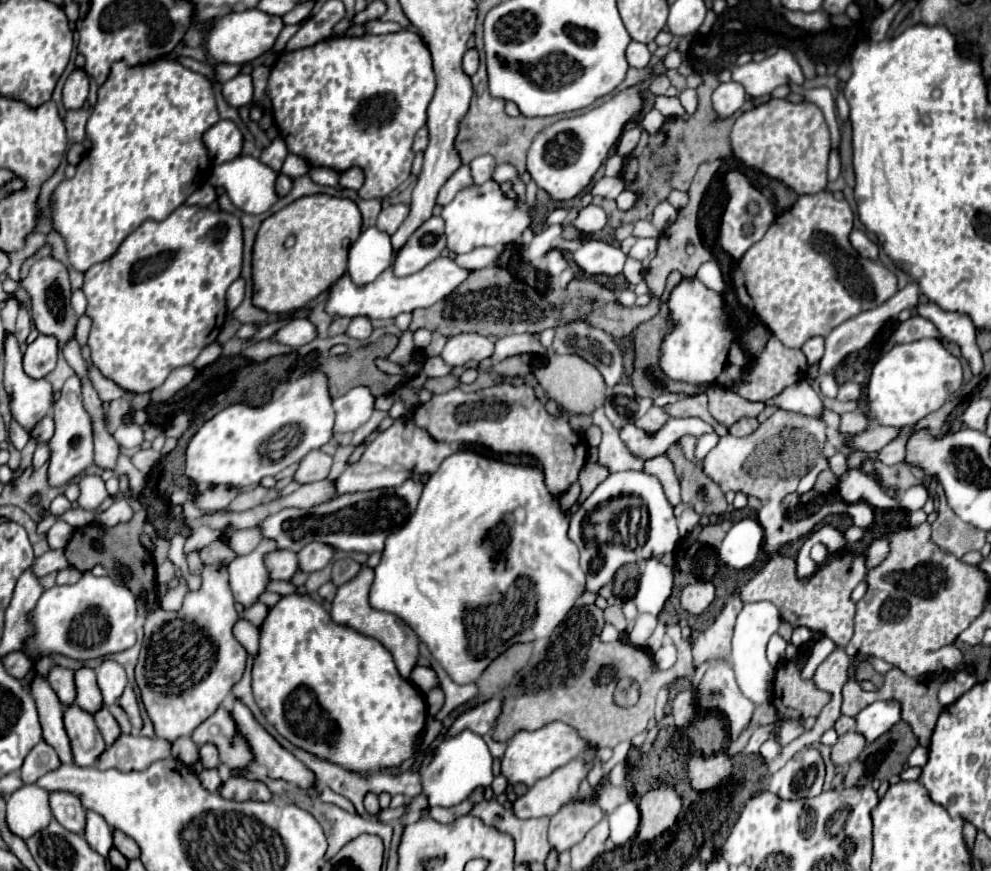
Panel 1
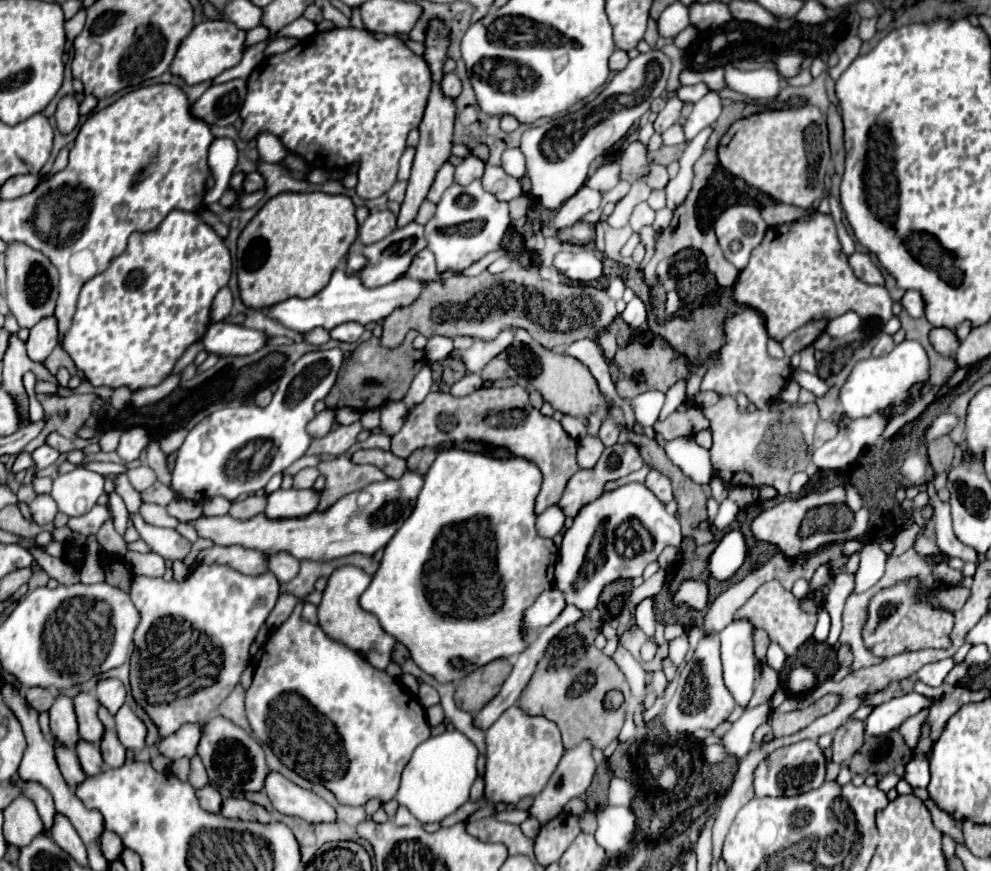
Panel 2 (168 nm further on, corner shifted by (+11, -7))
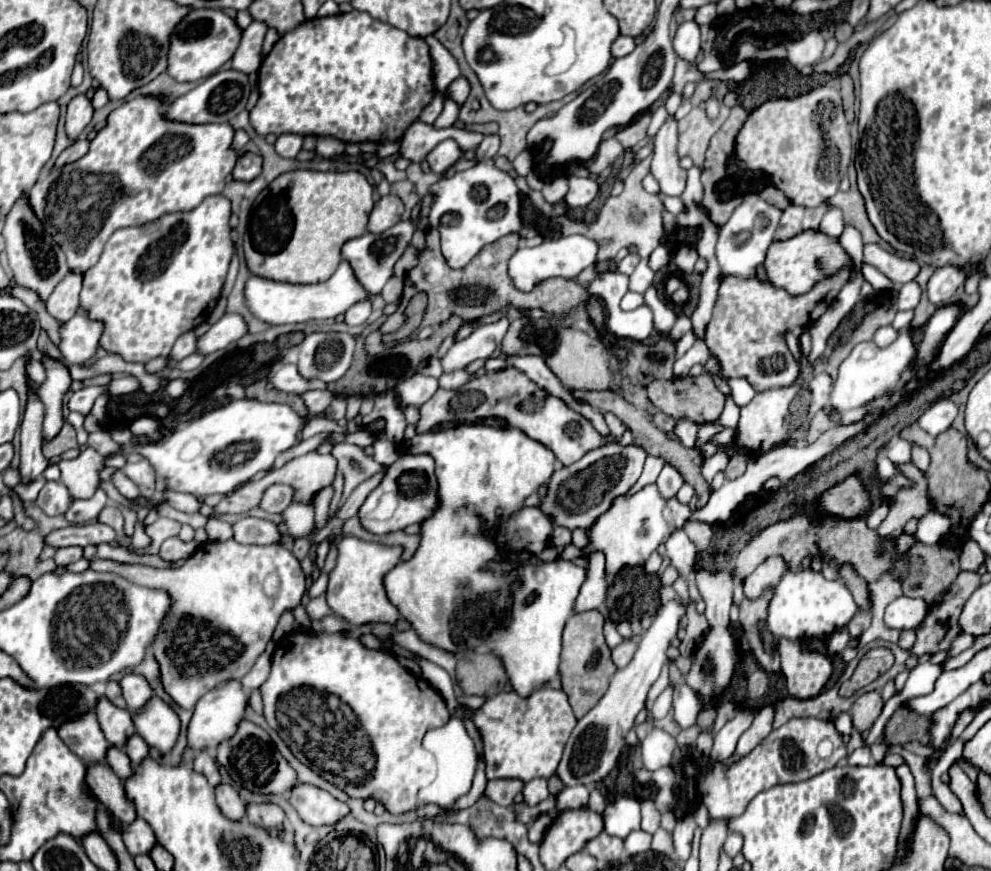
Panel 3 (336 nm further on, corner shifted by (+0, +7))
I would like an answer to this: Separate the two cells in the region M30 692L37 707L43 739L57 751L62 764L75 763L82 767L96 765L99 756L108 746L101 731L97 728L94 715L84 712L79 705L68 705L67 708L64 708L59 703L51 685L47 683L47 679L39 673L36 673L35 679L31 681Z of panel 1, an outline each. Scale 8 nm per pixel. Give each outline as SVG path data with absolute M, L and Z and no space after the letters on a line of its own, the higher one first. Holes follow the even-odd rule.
M39 673L31 681L30 692L37 707L43 739L57 751L62 764L73 764L71 741L64 729L64 706L59 703L47 679Z
M68 705L64 708L64 729L71 741L74 763L82 767L96 765L108 746L94 715L84 712L79 705Z

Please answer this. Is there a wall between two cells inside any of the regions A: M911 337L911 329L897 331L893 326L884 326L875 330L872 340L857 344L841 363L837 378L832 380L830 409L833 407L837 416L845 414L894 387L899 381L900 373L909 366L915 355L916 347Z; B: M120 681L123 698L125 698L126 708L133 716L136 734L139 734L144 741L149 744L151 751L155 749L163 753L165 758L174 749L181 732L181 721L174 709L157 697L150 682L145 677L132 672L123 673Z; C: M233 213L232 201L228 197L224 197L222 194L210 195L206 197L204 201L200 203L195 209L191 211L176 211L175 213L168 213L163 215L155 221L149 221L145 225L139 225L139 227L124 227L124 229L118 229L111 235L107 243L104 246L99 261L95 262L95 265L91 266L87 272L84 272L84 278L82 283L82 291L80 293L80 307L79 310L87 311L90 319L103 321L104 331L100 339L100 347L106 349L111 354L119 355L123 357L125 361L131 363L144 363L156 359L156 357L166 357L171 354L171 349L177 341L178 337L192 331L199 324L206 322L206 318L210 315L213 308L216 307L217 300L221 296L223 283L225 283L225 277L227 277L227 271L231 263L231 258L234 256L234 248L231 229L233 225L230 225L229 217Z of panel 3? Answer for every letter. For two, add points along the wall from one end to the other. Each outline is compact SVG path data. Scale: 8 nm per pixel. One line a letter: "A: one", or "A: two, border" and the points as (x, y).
A: two, border (898, 331), (894, 339), (884, 347), (880, 347), (871, 340)
B: two, border (155, 696), (144, 707), (133, 716)
C: one

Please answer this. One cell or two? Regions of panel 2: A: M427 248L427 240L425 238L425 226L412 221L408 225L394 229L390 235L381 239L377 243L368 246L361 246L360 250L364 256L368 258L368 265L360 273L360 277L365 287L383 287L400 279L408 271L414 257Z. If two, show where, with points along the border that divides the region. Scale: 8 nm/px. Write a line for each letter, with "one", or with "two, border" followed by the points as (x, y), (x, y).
A: one

